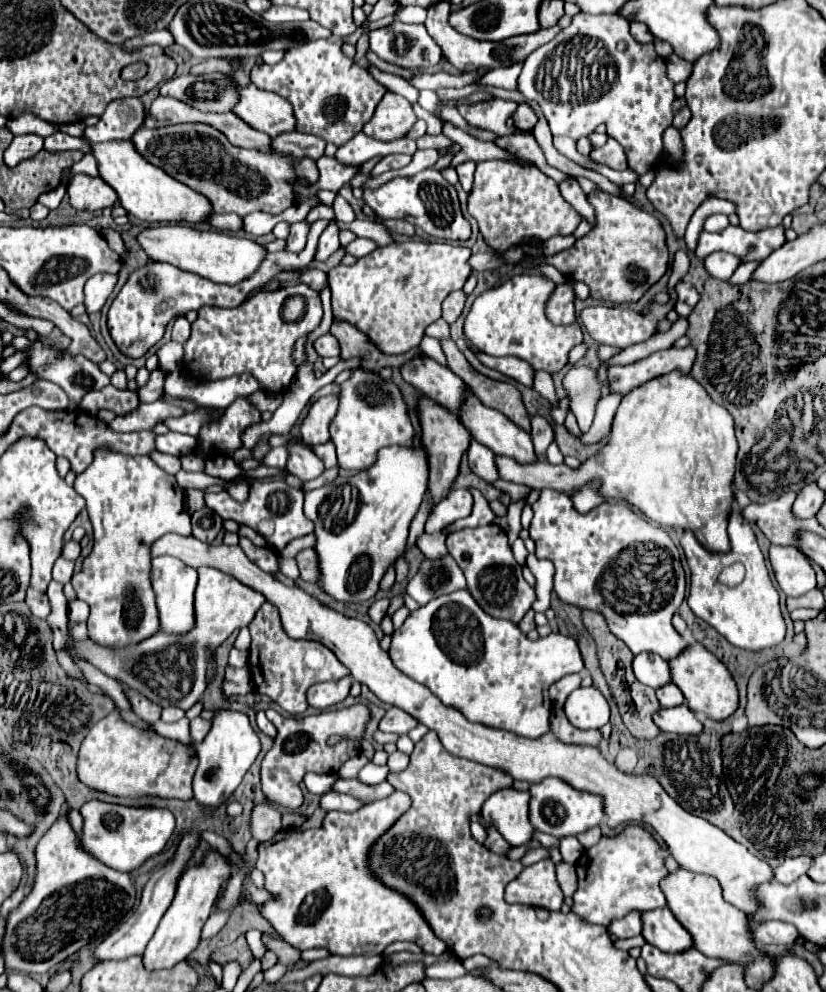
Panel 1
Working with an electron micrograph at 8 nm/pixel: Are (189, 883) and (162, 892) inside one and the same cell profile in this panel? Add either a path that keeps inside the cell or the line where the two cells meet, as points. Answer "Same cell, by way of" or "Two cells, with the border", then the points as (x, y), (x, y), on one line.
Two cells, with the border (142, 956), (151, 937), (155, 934), (163, 915), (171, 906), (175, 898), (177, 883), (188, 867)

